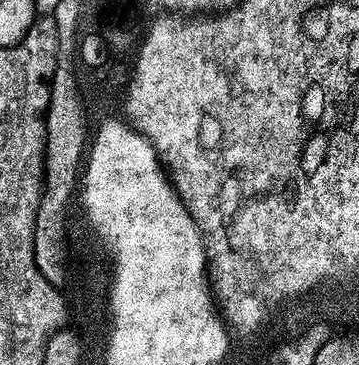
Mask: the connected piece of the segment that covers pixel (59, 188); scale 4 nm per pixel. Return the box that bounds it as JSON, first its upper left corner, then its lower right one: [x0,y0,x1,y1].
[36,84,92,280]

